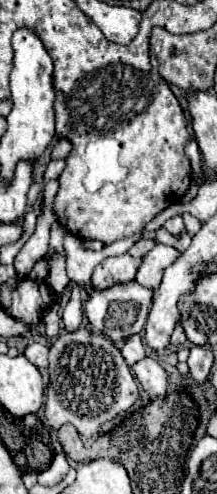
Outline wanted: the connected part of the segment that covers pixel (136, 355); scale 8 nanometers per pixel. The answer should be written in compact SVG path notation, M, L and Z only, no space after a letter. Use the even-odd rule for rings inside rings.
M133 335L129 337L123 347L121 347L121 353L123 353L123 359L127 361L129 367L133 367L135 363L139 363L141 359L145 359L145 349L143 349L143 341L139 335Z

